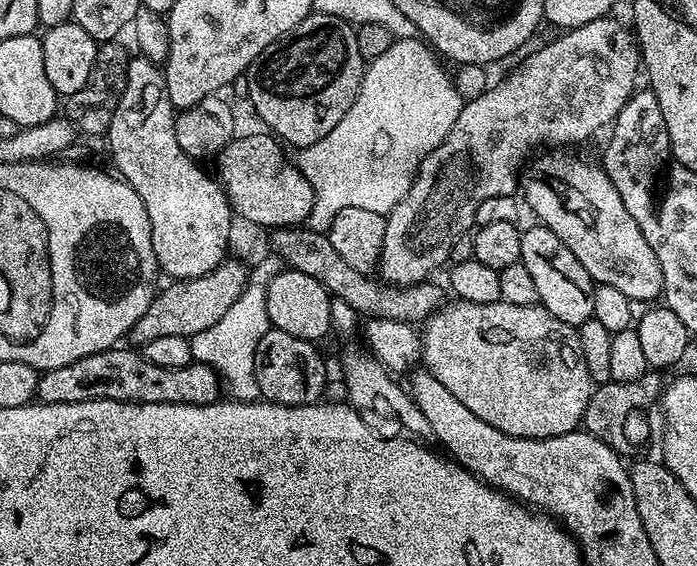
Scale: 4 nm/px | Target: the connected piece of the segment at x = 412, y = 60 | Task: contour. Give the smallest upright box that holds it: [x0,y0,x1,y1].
[294,38,466,214]

